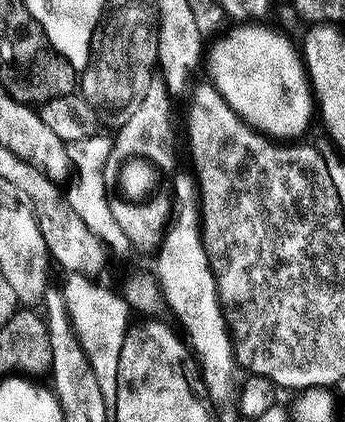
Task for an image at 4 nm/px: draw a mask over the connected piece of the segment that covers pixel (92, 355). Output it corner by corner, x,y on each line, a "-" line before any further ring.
70,274
66,278
65,287
63,286
63,294
70,324
77,334
79,345
82,346
87,361
95,371
103,395
109,395
109,385
116,385
119,377
119,349
123,349
125,340
125,334
121,332
121,323
130,326
131,310
128,304
121,307
121,303
117,303
117,297
113,299
117,291
105,295
105,286
101,291
97,291
100,282
95,281
93,286
89,287
92,281
93,279
88,275
76,279

